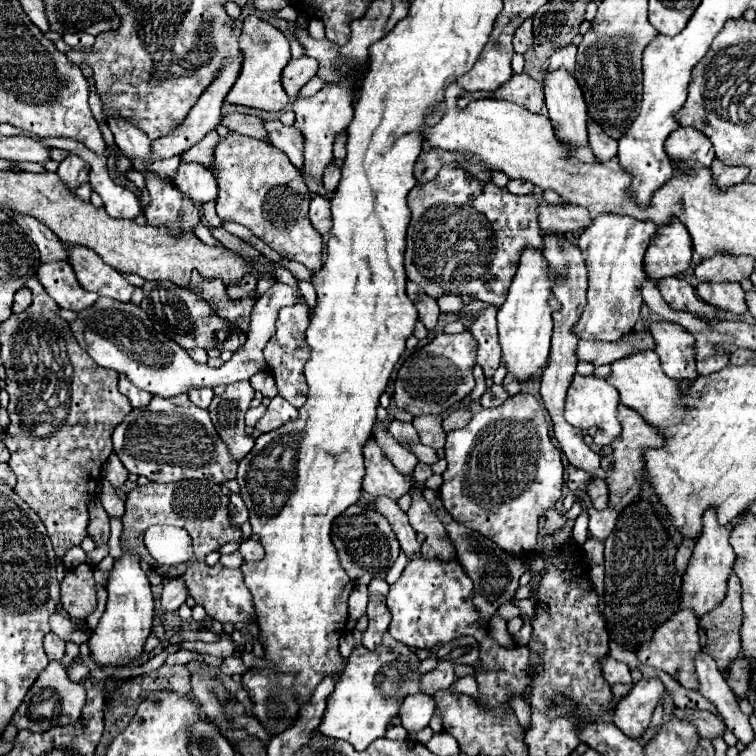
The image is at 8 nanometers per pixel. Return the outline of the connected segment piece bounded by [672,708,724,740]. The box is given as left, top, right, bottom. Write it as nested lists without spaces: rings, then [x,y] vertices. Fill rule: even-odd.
[[[674,708],[672,714],[680,716],[680,720],[692,720],[692,724],[696,724],[698,736],[704,736],[704,738],[710,738],[710,740],[714,736],[722,736],[724,724],[714,714],[710,714],[706,710],[680,710],[680,708]]]

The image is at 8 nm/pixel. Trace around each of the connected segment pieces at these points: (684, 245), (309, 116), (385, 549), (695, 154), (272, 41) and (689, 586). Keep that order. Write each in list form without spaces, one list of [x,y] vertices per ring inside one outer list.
[[[672,220],[660,226],[650,240],[644,256],[646,276],[662,280],[664,276],[676,276],[686,272],[692,262],[692,238],[680,220]]]
[[[330,84],[324,86],[318,94],[310,96],[310,98],[302,98],[298,96],[294,102],[294,112],[296,112],[296,122],[294,126],[302,132],[304,136],[304,170],[308,172],[308,176],[314,178],[322,178],[324,168],[330,164],[332,160],[332,144],[334,138],[348,128],[350,120],[352,120],[352,94],[354,88],[350,88],[350,84]]]
[[[358,500],[332,522],[332,542],[338,550],[340,566],[356,584],[370,584],[372,578],[386,578],[388,570],[400,554],[398,540],[388,520],[378,514],[366,500]]]
[[[676,128],[676,132],[672,132],[664,148],[668,156],[676,162],[696,160],[696,162],[702,162],[704,166],[710,166],[714,160],[712,142],[696,128]]]
[[[246,16],[244,28],[240,34],[240,52],[242,52],[242,68],[240,76],[234,82],[232,90],[224,98],[228,104],[248,106],[254,110],[266,110],[266,112],[280,112],[288,104],[288,96],[282,88],[280,74],[284,66],[290,62],[290,42],[288,38],[274,28],[272,24],[260,20],[258,16]]]
[[[706,510],[702,520],[704,520],[704,532],[696,540],[688,570],[682,576],[682,596],[680,596],[680,608],[688,608],[696,612],[696,618],[702,618],[706,612],[714,610],[724,600],[728,578],[732,574],[732,564],[736,558],[732,546],[728,544],[730,530],[718,524],[716,510]]]

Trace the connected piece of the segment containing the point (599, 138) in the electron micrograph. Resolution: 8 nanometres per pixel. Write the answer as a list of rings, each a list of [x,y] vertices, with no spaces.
[[[588,118],[588,144],[596,154],[596,158],[602,162],[616,156],[618,150],[618,142],[612,140],[606,132],[602,132],[602,128],[592,118]]]

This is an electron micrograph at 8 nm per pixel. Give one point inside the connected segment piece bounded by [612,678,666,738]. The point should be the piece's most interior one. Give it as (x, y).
(633, 713)

